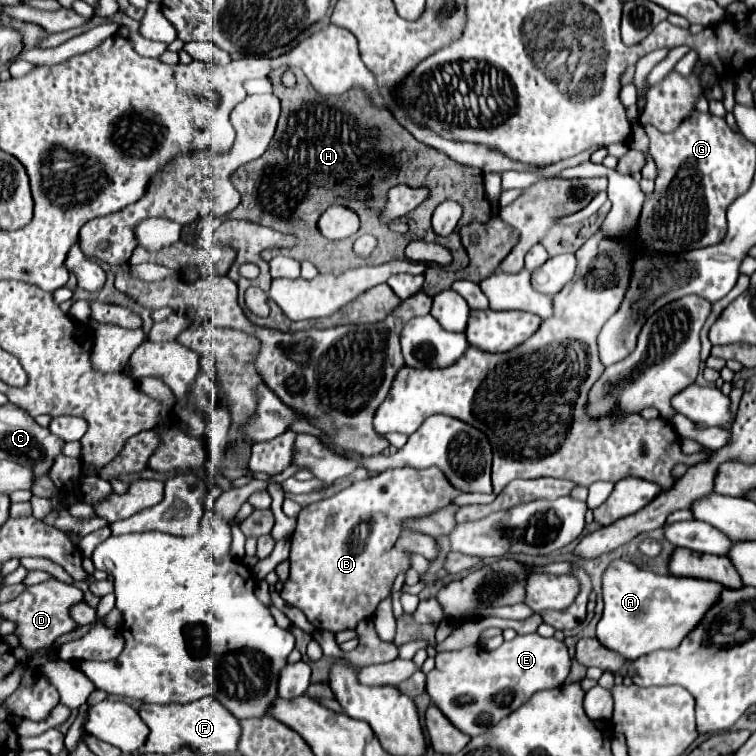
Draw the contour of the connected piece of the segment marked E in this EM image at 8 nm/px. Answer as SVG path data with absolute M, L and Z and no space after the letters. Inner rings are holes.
M537 633L515 637L513 641L505 641L499 649L487 651L487 649L473 649L465 647L461 651L449 651L449 653L437 653L435 657L435 669L427 673L427 693L431 695L433 703L445 713L445 717L465 735L475 737L487 731L489 727L497 725L503 717L519 709L535 691L541 689L555 689L561 687L569 675L571 657L567 653L567 647L563 641L545 639Z

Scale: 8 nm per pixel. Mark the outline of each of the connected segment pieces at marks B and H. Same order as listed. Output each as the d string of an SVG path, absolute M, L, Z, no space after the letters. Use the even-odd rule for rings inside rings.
M403 467L351 483L337 495L311 503L299 513L299 525L291 535L291 573L281 589L283 599L301 609L319 631L355 629L389 595L395 577L411 569L409 555L419 553L433 561L439 553L429 535L403 531L403 519L431 515L447 507L457 495L461 491L447 483L439 467Z
M297 69L297 87L293 87L293 89L283 87L279 75L281 75L281 71L271 71L271 75L269 75L269 81L273 85L273 93L281 99L281 117L277 123L275 137L271 141L271 149L267 149L259 159L239 167L239 171L235 171L235 175L231 175L233 187L241 193L241 203L227 217L229 219L245 219L251 223L267 225L267 227L277 229L281 233L295 235L297 245L291 249L291 257L297 261L305 261L305 259L311 261L319 269L319 273L339 275L347 269L353 269L355 265L379 265L379 263L393 261L393 259L405 259L405 247L415 239L439 241L441 245L449 247L453 253L453 263L449 265L451 269L467 267L469 259L467 259L467 253L459 241L459 235L455 233L455 237L439 237L437 239L437 235L431 229L431 213L435 211L435 207L439 203L443 203L447 199L455 199L465 211L465 223L489 221L491 219L491 203L489 203L489 199L485 199L481 171L475 167L455 163L453 159L449 159L441 151L419 143L407 129L403 129L395 121L391 111L387 111L385 107L375 107L371 103L371 99L367 99L367 95L363 95L363 91L359 91L357 87L353 87L351 91L345 91L343 95L325 95L323 97L311 87L311 83L303 75L303 71ZM393 179L395 179L395 183L407 183L411 187L429 187L431 189L429 199L425 199L417 207L417 217L401 217L397 221L397 223L409 225L409 231L405 235L393 233L387 225L379 223L379 211L383 209L387 191L393 187ZM333 203L347 205L361 217L361 229L357 235L369 233L369 235L377 237L377 249L373 255L369 255L367 259L355 257L353 241L357 235L353 235L349 239L341 239L341 241L329 241L321 235L321 231L317 229L317 219Z

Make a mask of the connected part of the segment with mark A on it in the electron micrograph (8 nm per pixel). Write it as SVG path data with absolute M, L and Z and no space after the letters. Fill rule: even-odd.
M621 559L611 561L603 573L605 611L597 623L597 639L629 661L657 649L675 649L683 641L683 635L689 635L691 627L703 619L707 607L719 599L719 591L723 589L715 581L657 575Z

